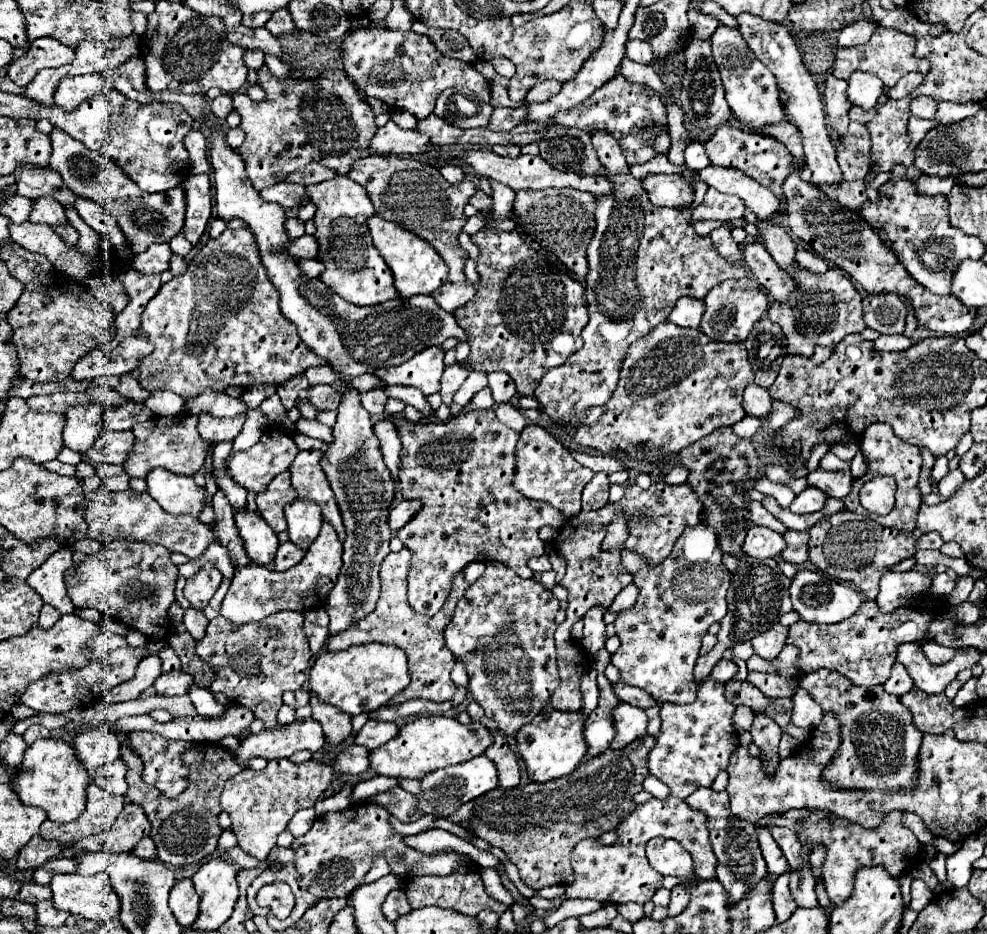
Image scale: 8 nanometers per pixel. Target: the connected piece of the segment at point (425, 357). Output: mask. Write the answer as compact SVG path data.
M432 346L414 355L410 361L398 367L376 369L374 375L384 383L402 383L422 389L422 393L430 395L440 389L440 377L444 371L444 351L439 346Z

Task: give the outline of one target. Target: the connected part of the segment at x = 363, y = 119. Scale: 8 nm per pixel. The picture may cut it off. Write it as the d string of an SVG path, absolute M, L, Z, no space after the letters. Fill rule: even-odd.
M268 67L258 69L257 74L261 87L266 91L264 101L250 101L248 95L234 93L234 109L240 113L242 117L240 127L246 133L246 139L238 149L238 153L246 161L246 171L256 191L262 191L270 185L284 181L286 175L290 175L298 167L304 167L312 161L338 169L338 165L332 165L332 157L344 159L344 175L346 175L350 173L352 165L358 159L364 159L370 155L370 139L378 129L374 123L374 113L370 111L366 99L362 99L356 93L356 85L348 81L348 75L344 71L326 71L316 79L292 79L292 77L278 79Z

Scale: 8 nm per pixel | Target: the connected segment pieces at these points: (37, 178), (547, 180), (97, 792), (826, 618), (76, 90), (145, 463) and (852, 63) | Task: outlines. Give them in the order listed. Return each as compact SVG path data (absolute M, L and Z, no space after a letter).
M22 163L14 171L18 195L24 195L28 199L36 199L42 195L54 197L62 205L74 205L76 195L64 185L60 173L48 169L48 167L36 167L30 163Z
M476 149L476 151L468 151L464 157L462 157L468 165L472 165L480 175L488 177L488 179L494 179L494 181L500 181L500 183L506 183L508 187L512 187L514 191L520 191L520 189L548 189L548 187L556 187L556 189L562 189L562 187L574 187L574 189L580 189L580 191L590 191L594 193L596 197L598 195L606 195L612 191L612 183L606 181L604 177L580 177L578 173L564 173L564 171L556 171L552 167L546 165L546 161L542 157L530 157L530 155L520 155L516 159L508 159L508 157L500 157L492 151L484 151L484 149Z
M88 785L88 803L84 813L72 823L44 821L40 827L40 835L60 841L62 849L66 849L82 837L102 833L108 827L112 827L126 803L128 803L126 795L116 797L114 793L100 789L98 785Z
M800 569L792 579L790 599L792 599L794 611L800 615L800 619L804 619L808 623L818 623L818 625L826 623L828 625L828 623L840 623L840 621L852 617L862 603L862 593L850 585L842 585L842 583L832 581L818 571Z
M98 73L62 77L54 91L54 103L64 111L74 111L82 101L98 95L106 85L112 85L112 83Z
M196 415L156 417L134 425L132 431L134 431L136 443L128 453L128 459L124 461L124 471L130 477L146 477L154 467L164 467L178 475L194 475L204 467L210 443L200 437Z
M880 27L880 29L876 29L876 33L872 35L872 39L866 45L860 45L860 47L838 47L832 75L838 77L838 79L848 79L854 71L868 71L868 73L878 75L884 81L884 87L886 87L884 91L888 91L906 73L912 73L912 71L928 73L930 71L930 61L928 59L918 59L914 55L914 49L916 49L916 37L906 35L902 31L896 31L896 29Z

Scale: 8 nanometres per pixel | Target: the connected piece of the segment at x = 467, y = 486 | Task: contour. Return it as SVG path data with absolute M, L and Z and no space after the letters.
M492 409L460 413L460 415L456 415L456 417L448 419L448 421L444 421L444 423L432 423L432 421L428 421L428 423L412 423L412 421L404 419L402 413L392 415L392 419L394 419L394 423L396 423L396 429L398 429L400 441L402 441L400 475L398 475L398 477L400 477L402 495L404 495L404 499L420 499L420 501L424 501L424 513L420 513L420 517L416 517L416 519L412 519L408 525L404 525L404 527L398 531L398 535L396 535L396 537L404 543L404 547L412 551L412 567L410 567L410 573L408 573L408 601L410 601L412 609L414 609L416 613L422 613L422 615L428 615L428 617L436 615L436 613L440 611L440 607L444 605L444 601L448 599L450 591L452 591L452 579L456 577L456 573L462 571L462 569L464 569L468 563L472 563L472 561L502 561L502 563L506 563L508 567L512 567L520 577L530 579L530 577L532 577L532 569L528 569L528 565L526 565L528 559L544 553L544 541L538 537L538 531L540 531L544 525L552 525L552 527L558 527L558 529L560 529L560 527L564 525L566 517L564 517L558 509L550 507L550 505L544 503L544 501L532 501L532 499L526 499L526 497L520 495L520 493L514 493L514 489L512 489L510 483L512 483L512 473L514 473L514 469L516 469L516 453L514 453L514 451L516 451L516 441L518 441L518 435L520 435L520 433L514 431L514 429L510 429L510 427L506 427L504 423L500 423L500 421L494 417L494 411L492 411Z

